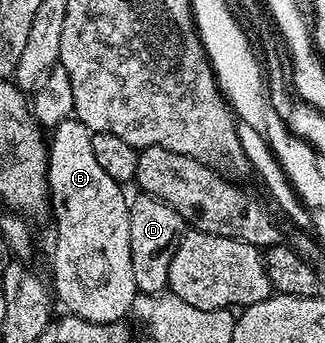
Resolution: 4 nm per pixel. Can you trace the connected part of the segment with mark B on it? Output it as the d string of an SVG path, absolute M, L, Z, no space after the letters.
M69 118L61 122L53 128L52 136L50 136L48 144L48 163L47 163L47 182L49 192L49 203L51 213L54 213L57 221L55 225L55 249L53 251L53 293L56 300L59 300L67 307L65 308L70 314L77 316L79 319L93 321L94 323L116 323L124 320L131 310L132 301L136 298L138 291L136 289L136 281L133 276L132 251L129 245L129 213L130 202L128 196L125 197L126 191L122 184L117 183L113 177L109 175L98 164L97 157L94 156L92 137L94 132L91 132L85 124L77 118Z

